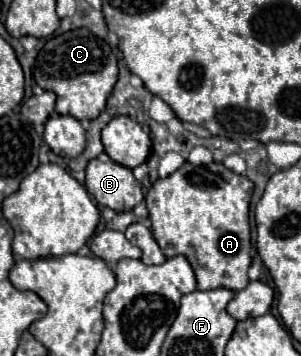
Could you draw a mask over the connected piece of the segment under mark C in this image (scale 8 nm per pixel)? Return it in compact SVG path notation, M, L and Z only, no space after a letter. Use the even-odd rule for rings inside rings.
M87 28L69 30L65 34L49 38L39 50L33 68L35 82L43 90L51 90L57 94L55 112L73 116L77 120L93 120L103 112L117 76L117 58L111 52L109 44Z

